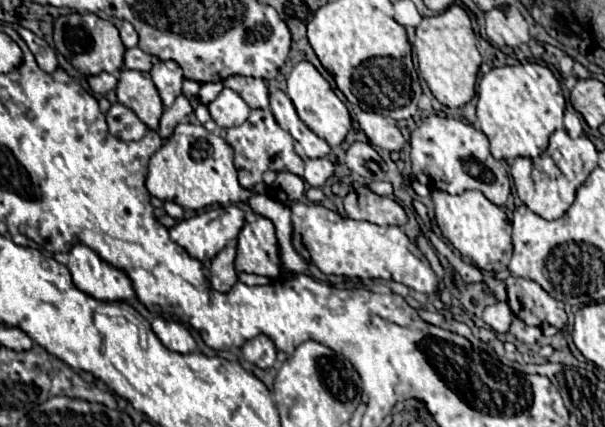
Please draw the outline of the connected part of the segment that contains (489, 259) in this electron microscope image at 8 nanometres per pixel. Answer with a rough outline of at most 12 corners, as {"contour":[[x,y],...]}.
{"contour":[[432,190],[442,236],[480,270],[506,270],[512,224],[478,190]]}

